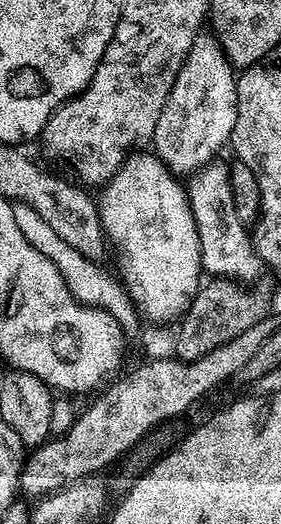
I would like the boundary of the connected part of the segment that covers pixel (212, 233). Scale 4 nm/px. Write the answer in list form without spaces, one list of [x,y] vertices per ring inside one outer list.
[[[212,162],[200,168],[190,177],[191,184],[187,188],[187,199],[191,201],[191,213],[201,250],[201,268],[208,277],[234,280],[247,286],[252,283],[250,280],[257,279],[265,272],[265,265],[255,253],[248,225],[237,218],[237,210],[233,206],[231,169],[226,163],[219,163]]]

